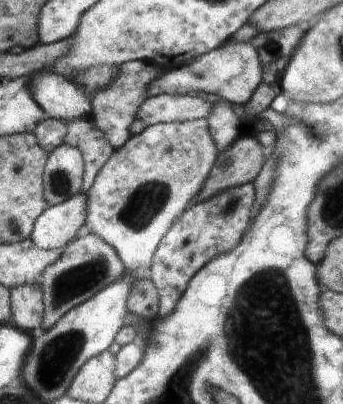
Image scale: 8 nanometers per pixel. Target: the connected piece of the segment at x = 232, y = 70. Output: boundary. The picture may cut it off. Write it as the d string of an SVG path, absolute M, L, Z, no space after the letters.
M229 42L224 46L214 49L212 52L204 53L203 56L191 58L184 65L169 70L166 66L161 76L157 76L148 84L149 96L167 94L170 96L193 96L197 93L215 93L232 105L246 105L255 95L257 87L261 85L263 69L259 63L257 52L250 42Z

